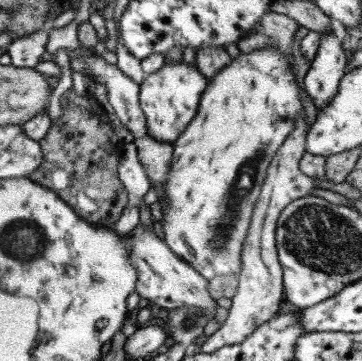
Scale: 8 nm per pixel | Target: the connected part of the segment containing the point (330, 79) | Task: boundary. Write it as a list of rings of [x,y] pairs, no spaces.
[[[333,31],[321,33],[316,55],[302,80],[302,88],[317,110],[333,99],[346,69],[344,52]]]

